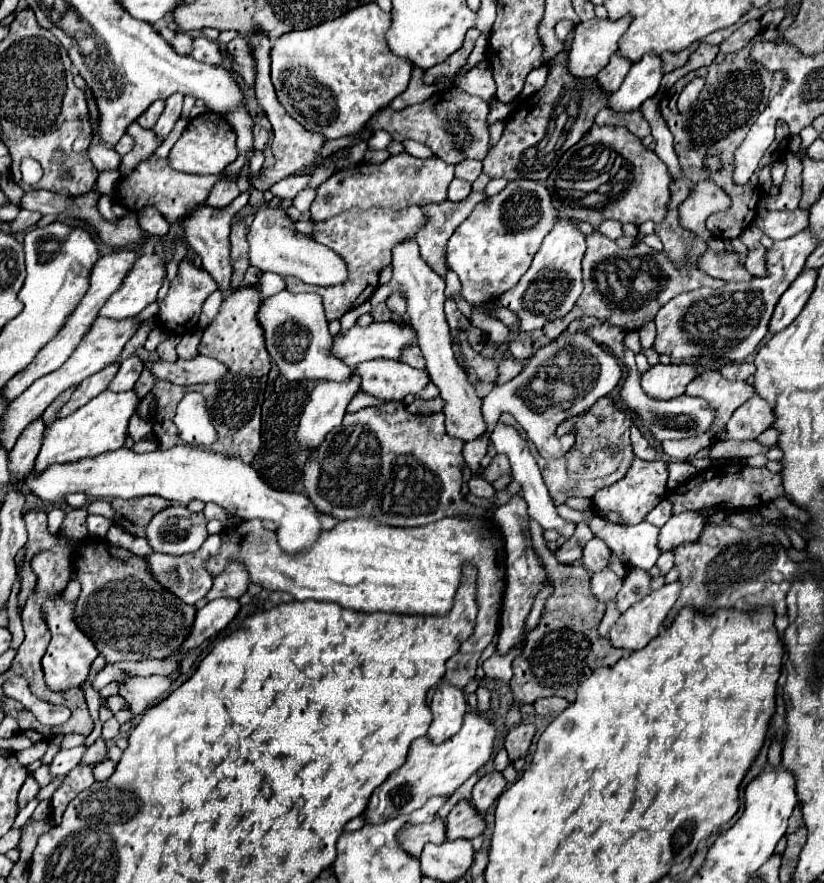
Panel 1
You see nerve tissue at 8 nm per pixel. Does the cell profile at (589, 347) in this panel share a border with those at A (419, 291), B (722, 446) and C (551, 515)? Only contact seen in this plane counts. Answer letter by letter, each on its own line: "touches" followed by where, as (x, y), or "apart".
A: touches (485, 423)
B: apart
C: touches (492, 429)

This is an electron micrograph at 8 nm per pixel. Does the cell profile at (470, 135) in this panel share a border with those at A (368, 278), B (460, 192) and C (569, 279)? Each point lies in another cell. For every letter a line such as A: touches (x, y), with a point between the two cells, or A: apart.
A: apart
B: apart
C: apart

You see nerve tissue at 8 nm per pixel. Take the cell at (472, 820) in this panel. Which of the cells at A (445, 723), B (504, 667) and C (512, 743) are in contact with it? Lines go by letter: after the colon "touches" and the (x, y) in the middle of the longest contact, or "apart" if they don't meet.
A: apart
B: apart
C: apart

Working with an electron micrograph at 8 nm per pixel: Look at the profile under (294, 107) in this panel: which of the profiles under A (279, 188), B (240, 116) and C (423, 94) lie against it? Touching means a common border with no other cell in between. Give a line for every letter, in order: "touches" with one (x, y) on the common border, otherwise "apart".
A: apart
B: apart
C: touches (406, 87)

